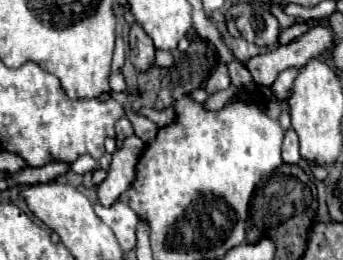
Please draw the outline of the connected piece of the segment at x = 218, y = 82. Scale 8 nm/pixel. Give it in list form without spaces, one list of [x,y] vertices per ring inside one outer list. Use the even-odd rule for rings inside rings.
[[[220,62],[220,64],[214,68],[214,72],[212,72],[212,76],[208,78],[208,82],[204,84],[204,88],[206,88],[208,94],[214,94],[214,92],[218,92],[218,90],[226,90],[228,86],[230,86],[228,66],[226,66],[224,62]]]

